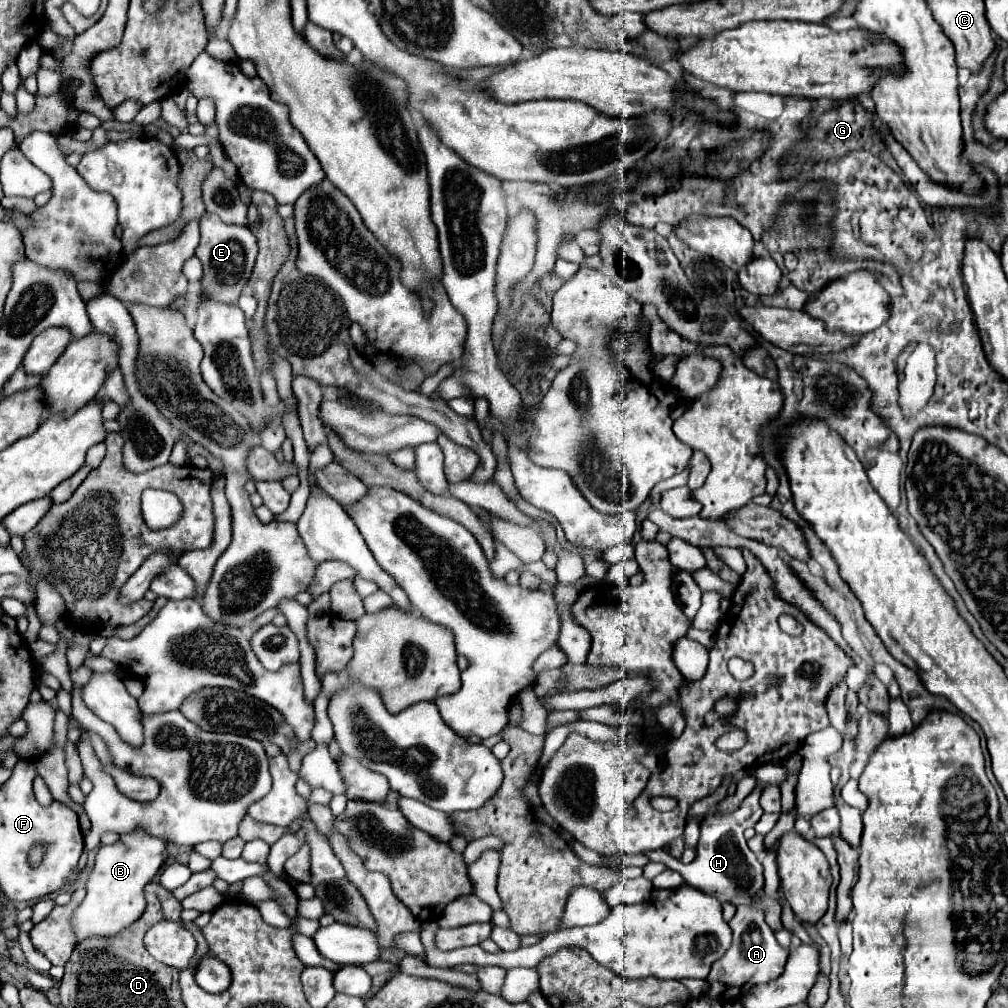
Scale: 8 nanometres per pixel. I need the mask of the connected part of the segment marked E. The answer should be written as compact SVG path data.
M205 213L201 217L201 241L195 255L205 269L205 277L201 281L203 293L223 303L235 303L253 271L257 257L257 241L249 227L227 225L217 215Z

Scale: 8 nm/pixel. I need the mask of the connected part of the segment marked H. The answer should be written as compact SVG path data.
M759 783L753 789L753 793L743 799L743 803L737 807L737 811L731 811L725 815L709 813L701 821L701 835L699 835L699 841L695 847L695 859L689 865L681 865L677 859L669 857L667 853L661 853L661 851L649 851L645 855L651 861L659 861L659 863L663 861L669 869L679 871L689 885L715 895L721 903L725 903L725 901L735 903L735 905L751 903L749 897L763 887L763 879L761 879L763 867L761 867L759 859L741 859L741 835L747 827L753 827L763 815L763 809L759 807L759 797L761 797L763 787L765 785Z

